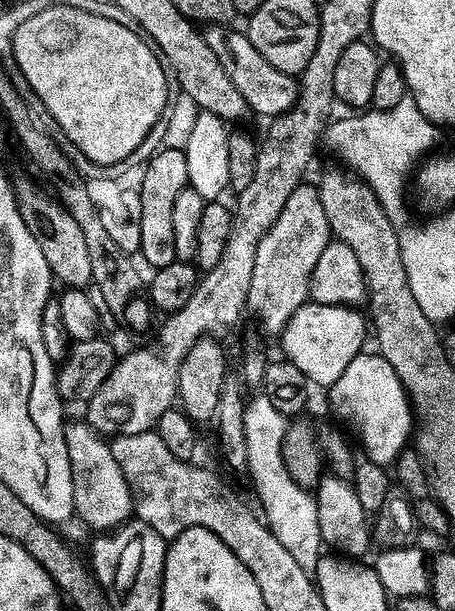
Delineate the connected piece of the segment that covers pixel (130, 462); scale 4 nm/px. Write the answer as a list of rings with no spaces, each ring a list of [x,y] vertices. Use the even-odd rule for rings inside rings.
[[[158,431],[116,435],[110,447],[132,488],[136,519],[151,527],[161,538],[172,540],[190,526],[197,526],[215,532],[225,542],[229,538],[245,538],[241,546],[257,546],[257,542],[253,542],[253,538],[257,538],[253,530],[262,530],[265,524],[235,493],[222,485],[217,475],[195,467],[190,461],[177,459]],[[225,514],[229,514],[229,530],[225,530]]]

